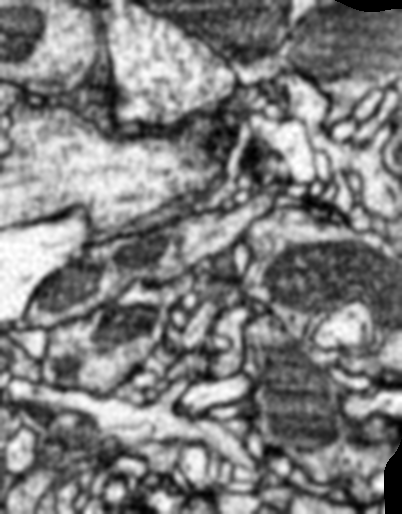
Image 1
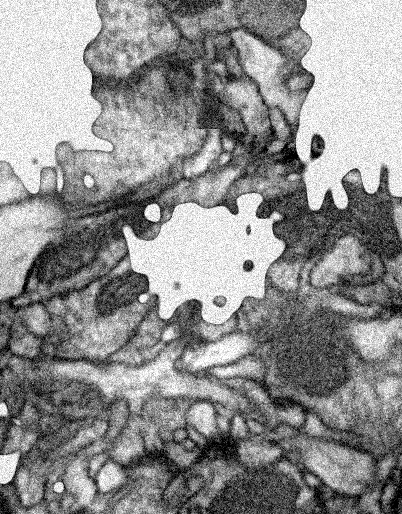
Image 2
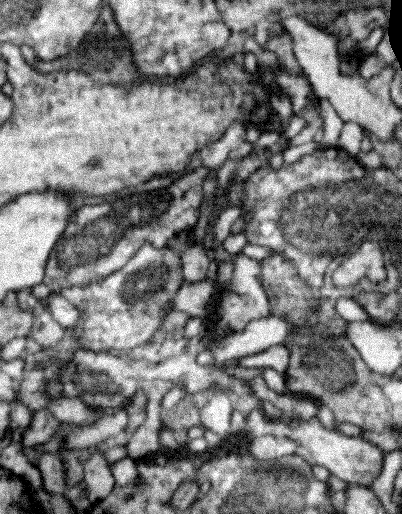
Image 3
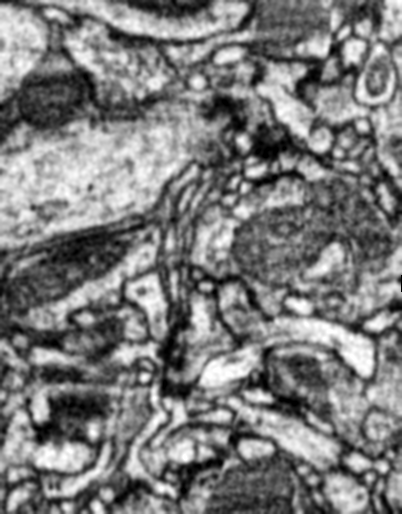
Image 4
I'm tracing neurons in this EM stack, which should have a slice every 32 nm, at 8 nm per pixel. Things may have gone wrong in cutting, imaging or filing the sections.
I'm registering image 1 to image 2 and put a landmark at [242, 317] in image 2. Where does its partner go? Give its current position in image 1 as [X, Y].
[252, 354]

